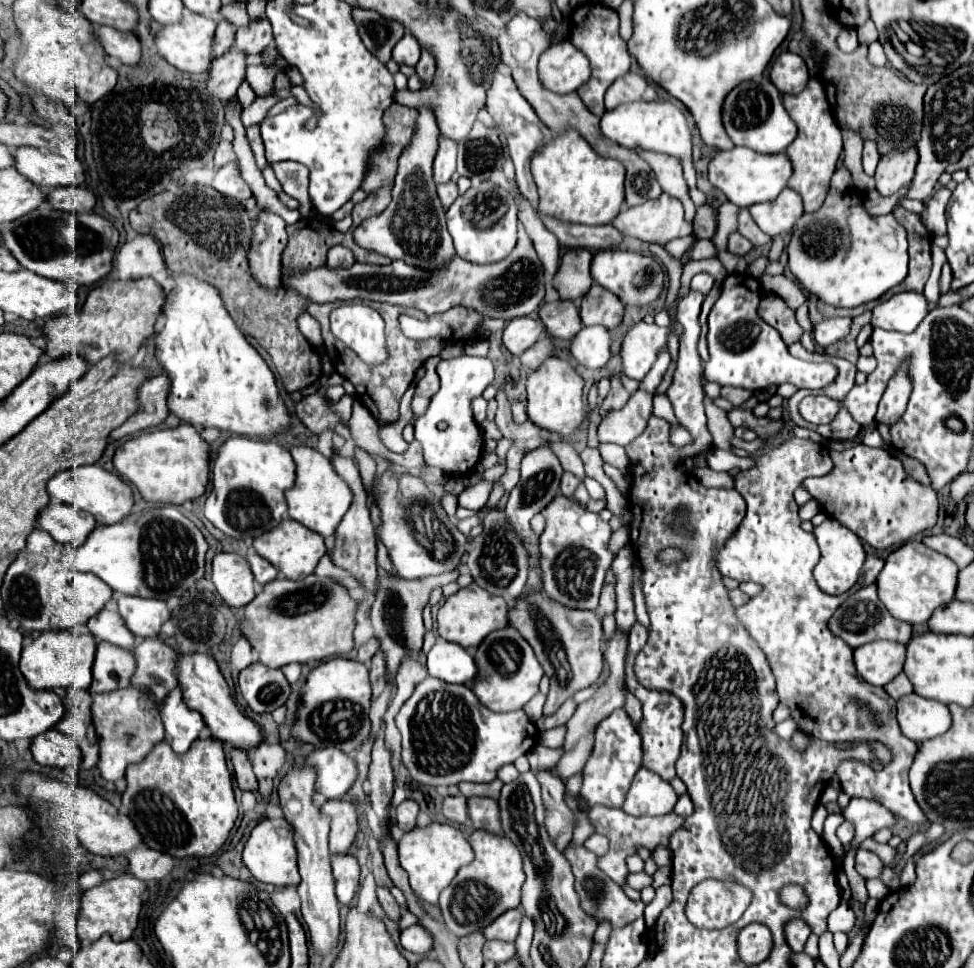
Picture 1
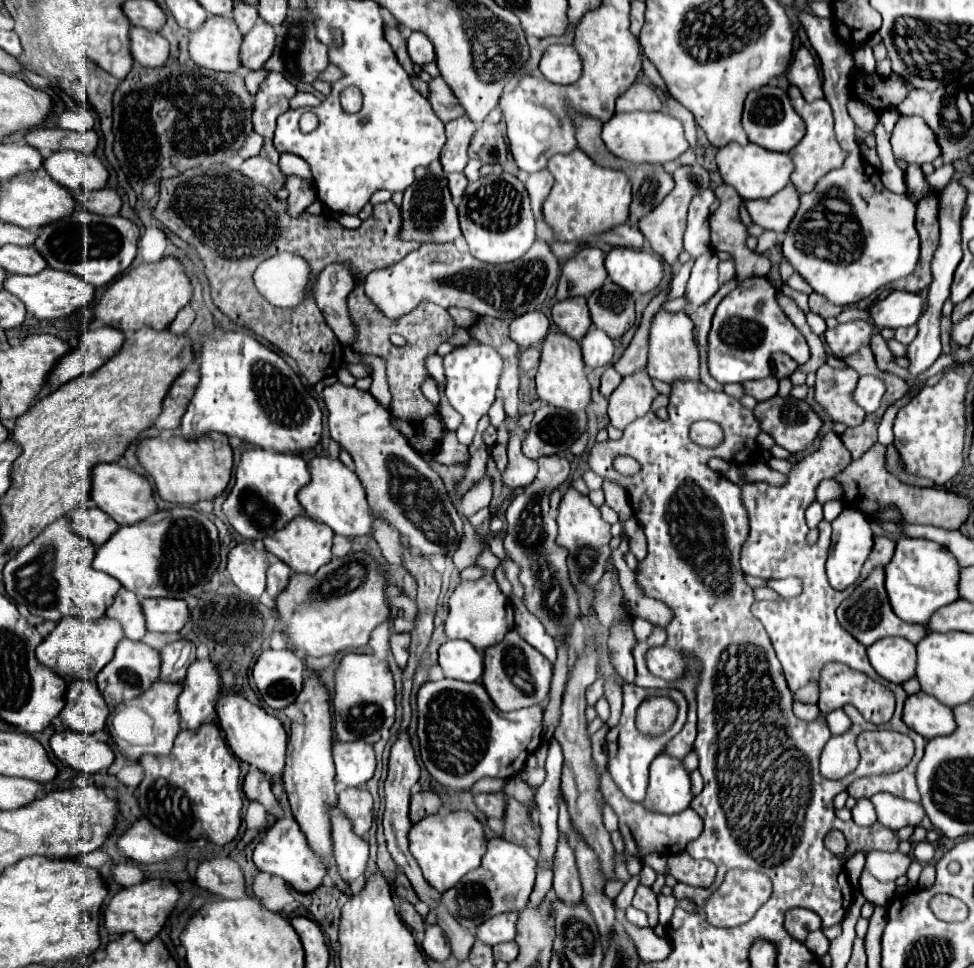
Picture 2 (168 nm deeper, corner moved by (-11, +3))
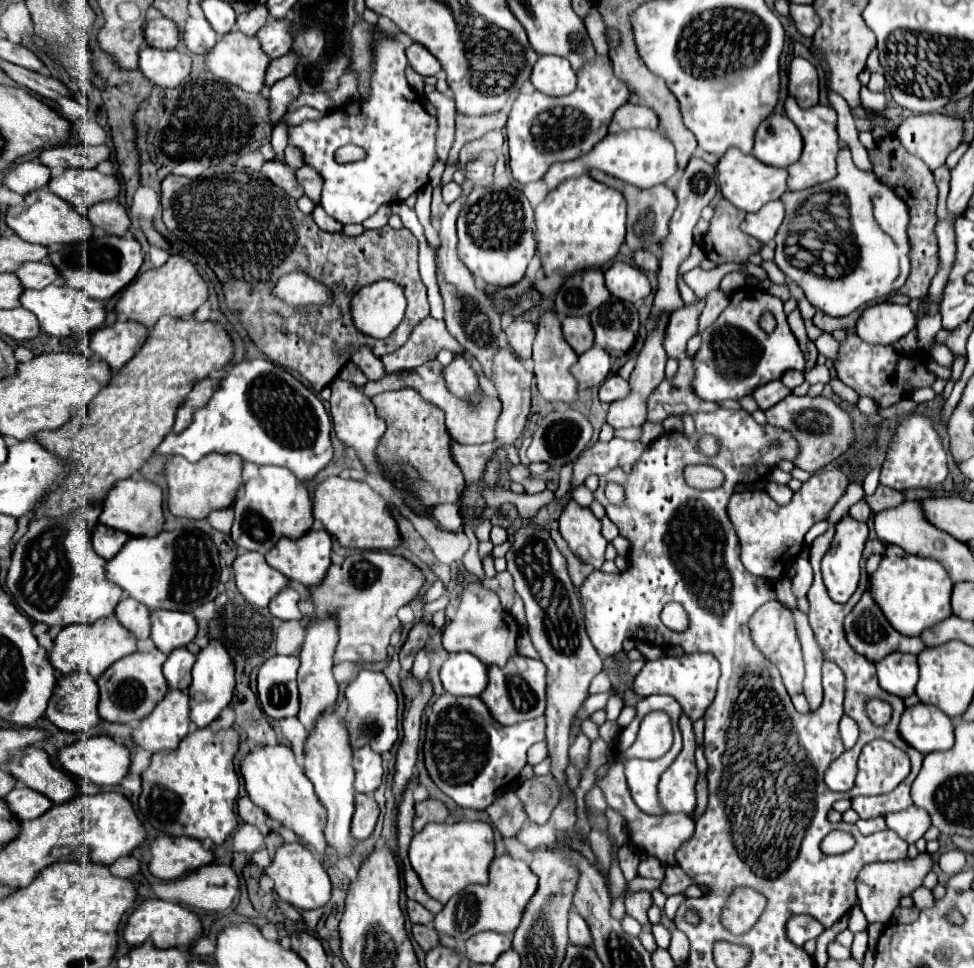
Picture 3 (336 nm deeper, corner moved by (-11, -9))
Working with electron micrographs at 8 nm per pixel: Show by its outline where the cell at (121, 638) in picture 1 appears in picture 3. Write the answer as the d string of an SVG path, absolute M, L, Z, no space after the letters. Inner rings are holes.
M124 598L116 606L116 618L138 640L146 640L150 636L150 620L148 620L148 616L150 616L150 610L144 608L144 604L140 604L140 602L132 600L132 598Z

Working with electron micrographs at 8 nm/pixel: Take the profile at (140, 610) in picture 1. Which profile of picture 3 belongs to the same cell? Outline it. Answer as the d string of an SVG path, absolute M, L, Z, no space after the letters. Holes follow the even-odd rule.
M154 610L150 612L152 620L152 634L156 648L164 654L170 654L174 648L186 646L198 632L196 620L188 612L174 612L174 610Z

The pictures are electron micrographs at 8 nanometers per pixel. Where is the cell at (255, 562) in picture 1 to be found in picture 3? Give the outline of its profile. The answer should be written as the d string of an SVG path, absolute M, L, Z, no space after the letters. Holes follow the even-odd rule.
M286 586L270 600L268 610L280 620L300 620L302 614L298 610L298 592L292 586Z

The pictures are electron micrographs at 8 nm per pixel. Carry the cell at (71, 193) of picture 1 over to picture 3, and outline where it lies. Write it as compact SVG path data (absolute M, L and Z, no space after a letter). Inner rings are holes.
M116 200L98 202L98 204L90 206L88 218L94 226L98 226L98 228L110 232L110 234L116 234L116 236L126 234L128 226L130 226L130 218L128 218L124 206Z

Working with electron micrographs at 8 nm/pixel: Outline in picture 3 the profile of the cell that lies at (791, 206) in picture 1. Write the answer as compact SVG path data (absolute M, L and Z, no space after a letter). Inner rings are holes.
M780 200L766 204L764 208L760 208L758 212L746 214L746 220L742 222L742 230L750 236L754 236L760 242L770 242L774 240L780 224L784 220L784 204Z

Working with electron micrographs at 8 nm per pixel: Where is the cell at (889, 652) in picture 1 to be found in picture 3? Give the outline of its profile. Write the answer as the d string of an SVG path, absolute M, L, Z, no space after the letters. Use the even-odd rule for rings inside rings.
M892 652L880 662L876 662L876 672L880 686L900 698L914 694L914 686L918 682L918 664L914 654Z

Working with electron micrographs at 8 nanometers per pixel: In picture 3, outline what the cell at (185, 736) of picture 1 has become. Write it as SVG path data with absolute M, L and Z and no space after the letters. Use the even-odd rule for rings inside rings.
M212 640L200 654L192 668L192 684L188 688L190 694L190 722L194 722L198 728L210 726L220 712L230 704L234 694L234 672L232 672L232 660L228 660L228 652L222 644L216 644Z

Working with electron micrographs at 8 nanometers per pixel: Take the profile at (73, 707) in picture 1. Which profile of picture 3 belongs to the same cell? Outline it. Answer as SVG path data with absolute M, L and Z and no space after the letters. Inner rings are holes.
M88 672L60 676L46 718L64 732L88 732L100 724L98 684Z

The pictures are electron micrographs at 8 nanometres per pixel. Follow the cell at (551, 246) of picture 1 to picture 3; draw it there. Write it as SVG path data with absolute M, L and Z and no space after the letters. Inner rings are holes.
M634 128L634 130L604 136L604 140L598 142L590 154L586 154L578 160L552 164L544 176L548 192L552 192L562 180L566 180L570 176L586 174L588 168L598 168L598 170L608 172L608 174L612 174L632 186L638 186L638 188L652 188L656 184L664 184L668 180L668 176L674 176L678 172L678 162L676 162L674 144L660 130Z

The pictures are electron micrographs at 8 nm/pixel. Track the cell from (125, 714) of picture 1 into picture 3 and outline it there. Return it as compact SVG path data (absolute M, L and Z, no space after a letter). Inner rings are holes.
M168 690L152 714L134 726L132 740L138 748L152 754L176 750L176 744L188 734L188 724L188 694L182 690Z

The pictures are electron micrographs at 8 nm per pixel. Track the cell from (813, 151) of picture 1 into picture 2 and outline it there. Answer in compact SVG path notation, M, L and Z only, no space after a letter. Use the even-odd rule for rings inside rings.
M796 86L788 88L788 98L792 100L792 108L796 108L796 114L806 124L804 138L798 142L796 148L790 150L790 158L794 162L792 184L796 186L798 192L810 192L818 178L822 178L826 172L830 172L832 168L838 168L844 162L844 150L836 142L834 118L832 118L832 110L830 110L830 104L828 104L826 98L820 98L820 100L814 100L814 102L806 102L800 96L800 90Z

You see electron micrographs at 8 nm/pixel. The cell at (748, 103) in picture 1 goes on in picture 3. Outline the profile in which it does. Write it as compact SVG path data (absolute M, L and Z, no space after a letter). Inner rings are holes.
M772 112L756 130L752 154L770 166L786 168L802 154L802 136L790 118Z

